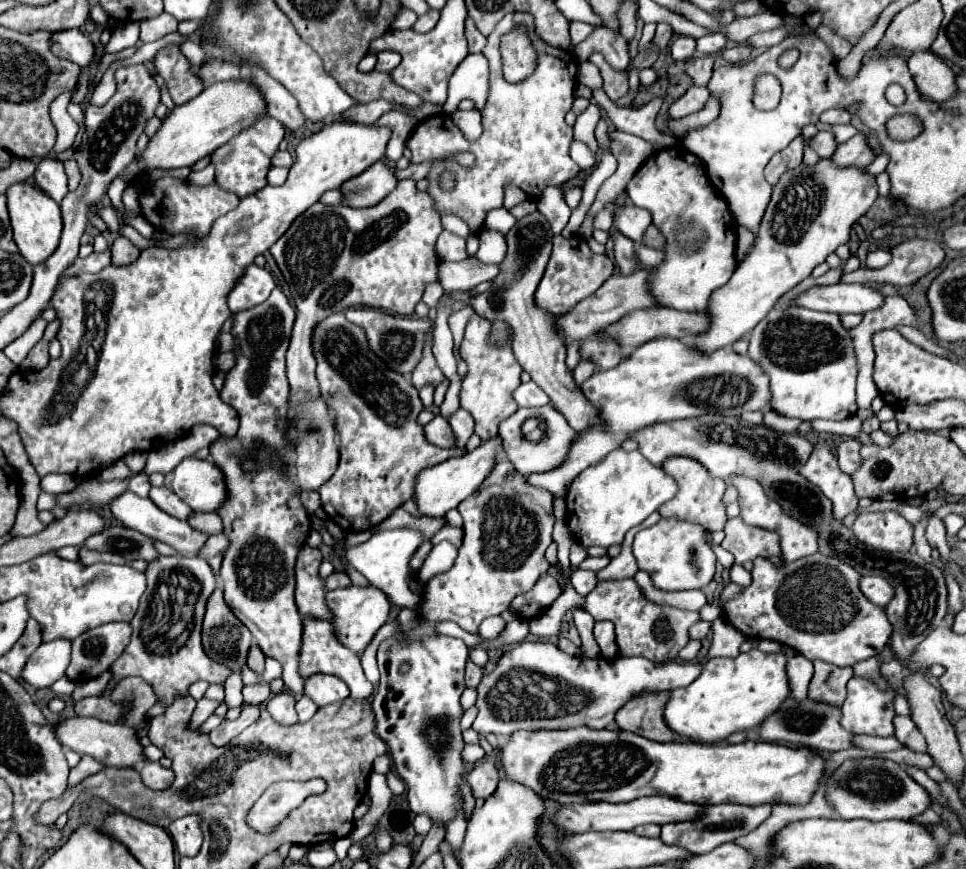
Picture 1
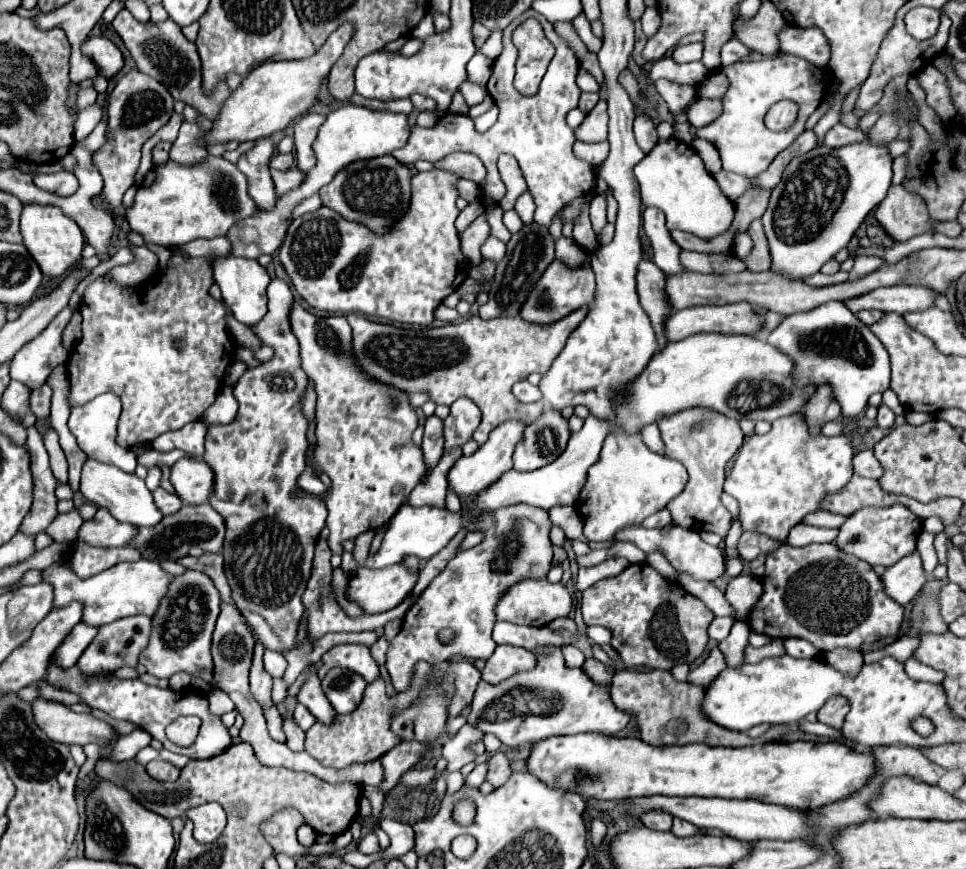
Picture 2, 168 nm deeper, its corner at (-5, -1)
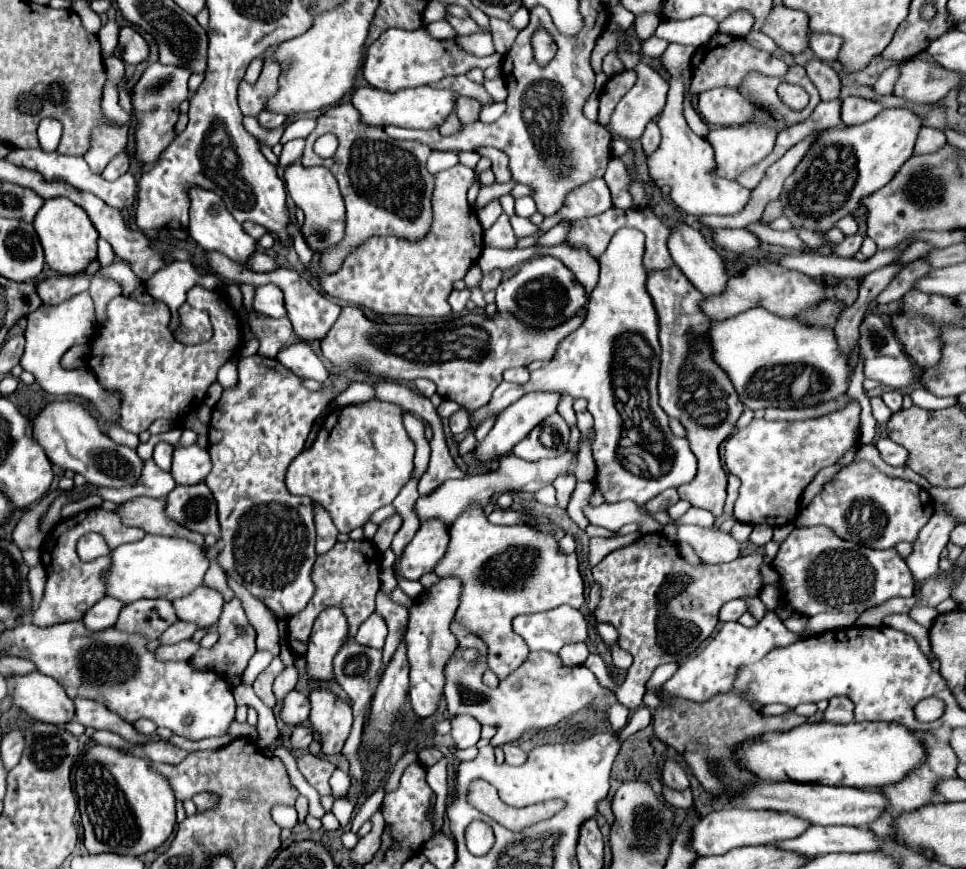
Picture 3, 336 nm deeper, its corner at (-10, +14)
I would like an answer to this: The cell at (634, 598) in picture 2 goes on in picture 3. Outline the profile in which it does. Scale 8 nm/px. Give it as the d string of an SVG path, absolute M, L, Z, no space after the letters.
M663 531L639 535L637 541L609 553L599 565L595 565L593 577L601 585L601 601L595 611L595 619L611 623L619 631L619 647L633 655L633 665L629 667L625 681L615 691L617 701L629 711L635 711L643 703L645 683L649 681L651 673L663 663L679 663L691 655L715 631L719 623L719 609L727 601L739 597L757 597L763 589L761 565L765 565L765 557L761 553L751 553L721 565L691 565L681 557L677 543L669 541Z

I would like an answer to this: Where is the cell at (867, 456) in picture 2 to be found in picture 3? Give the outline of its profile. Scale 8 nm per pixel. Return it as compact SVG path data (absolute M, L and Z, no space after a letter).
M879 439L875 445L877 445L883 461L887 461L889 465L893 465L893 467L903 467L903 465L907 465L909 451L907 451L905 447L893 443L891 439Z

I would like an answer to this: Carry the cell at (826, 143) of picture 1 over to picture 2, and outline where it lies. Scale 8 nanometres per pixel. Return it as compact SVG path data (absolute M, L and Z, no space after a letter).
M836 124L824 138L824 144L828 148L842 148L854 142L862 142L864 140L864 132L856 130L856 128L846 128L842 124Z

